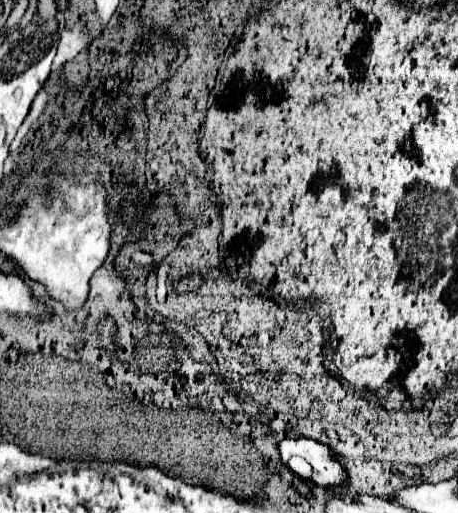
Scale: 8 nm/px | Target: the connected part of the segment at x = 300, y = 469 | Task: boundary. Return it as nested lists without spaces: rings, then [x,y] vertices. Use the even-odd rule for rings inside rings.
[[[283,438],[277,444],[281,462],[299,478],[309,478],[317,486],[337,488],[347,480],[343,466],[335,460],[329,446],[309,438]]]

